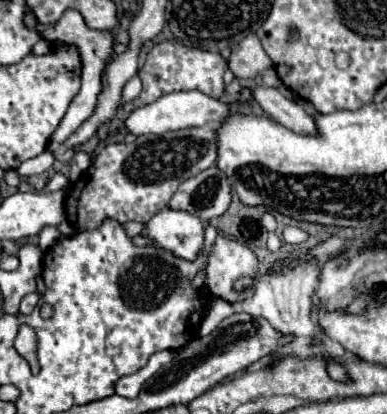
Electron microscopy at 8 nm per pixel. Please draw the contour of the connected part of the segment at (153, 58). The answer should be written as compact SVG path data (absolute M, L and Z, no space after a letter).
M163 40L151 48L151 52L145 58L143 68L139 70L139 76L143 80L143 90L141 94L127 102L123 108L127 112L135 110L137 106L145 106L155 102L157 98L179 92L179 90L199 90L211 98L221 98L225 94L225 84L223 84L223 72L225 72L227 62L219 52L207 52L207 50L197 50L197 48L187 48L175 40Z

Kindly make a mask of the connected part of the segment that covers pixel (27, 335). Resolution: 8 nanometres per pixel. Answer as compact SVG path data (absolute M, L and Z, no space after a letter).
M31 326L19 328L15 346L17 346L17 352L29 363L32 373L38 374L40 366L37 360L37 334Z

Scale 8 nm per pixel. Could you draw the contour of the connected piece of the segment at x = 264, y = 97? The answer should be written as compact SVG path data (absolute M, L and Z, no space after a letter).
M253 86L251 98L279 124L293 128L293 132L313 132L313 118L295 102L285 98L277 88Z

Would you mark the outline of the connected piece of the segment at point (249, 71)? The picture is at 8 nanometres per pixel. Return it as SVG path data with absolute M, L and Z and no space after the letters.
M249 34L245 40L241 40L229 58L229 68L235 74L235 78L253 78L267 68L271 68L271 60L265 54L261 42L255 34Z

